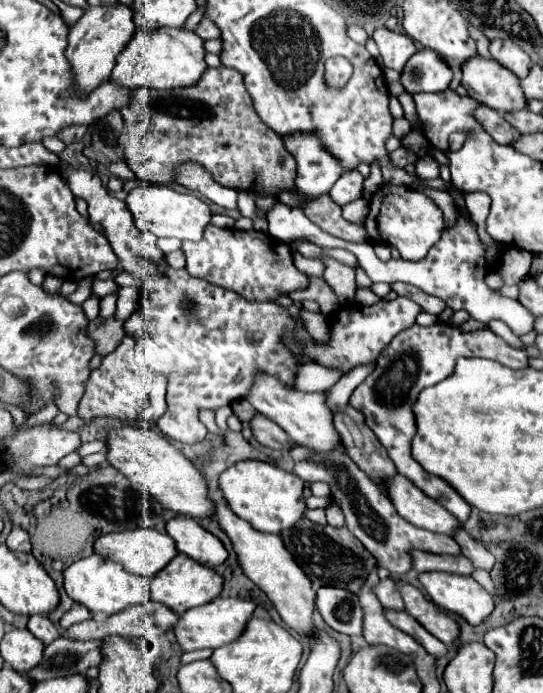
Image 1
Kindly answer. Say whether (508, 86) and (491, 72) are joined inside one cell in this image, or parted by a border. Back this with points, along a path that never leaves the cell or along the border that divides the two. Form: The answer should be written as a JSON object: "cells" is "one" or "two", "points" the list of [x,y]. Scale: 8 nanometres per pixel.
{"cells":"one","points":[[497,82]]}

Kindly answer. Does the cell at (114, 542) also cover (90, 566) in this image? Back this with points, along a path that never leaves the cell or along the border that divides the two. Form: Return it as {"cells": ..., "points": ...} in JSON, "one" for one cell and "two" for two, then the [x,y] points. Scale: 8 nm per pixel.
{"cells":"two","points":[[93,553],[97,553],[106,559],[112,559],[112,561],[120,563],[128,573],[139,575],[148,580]]}

